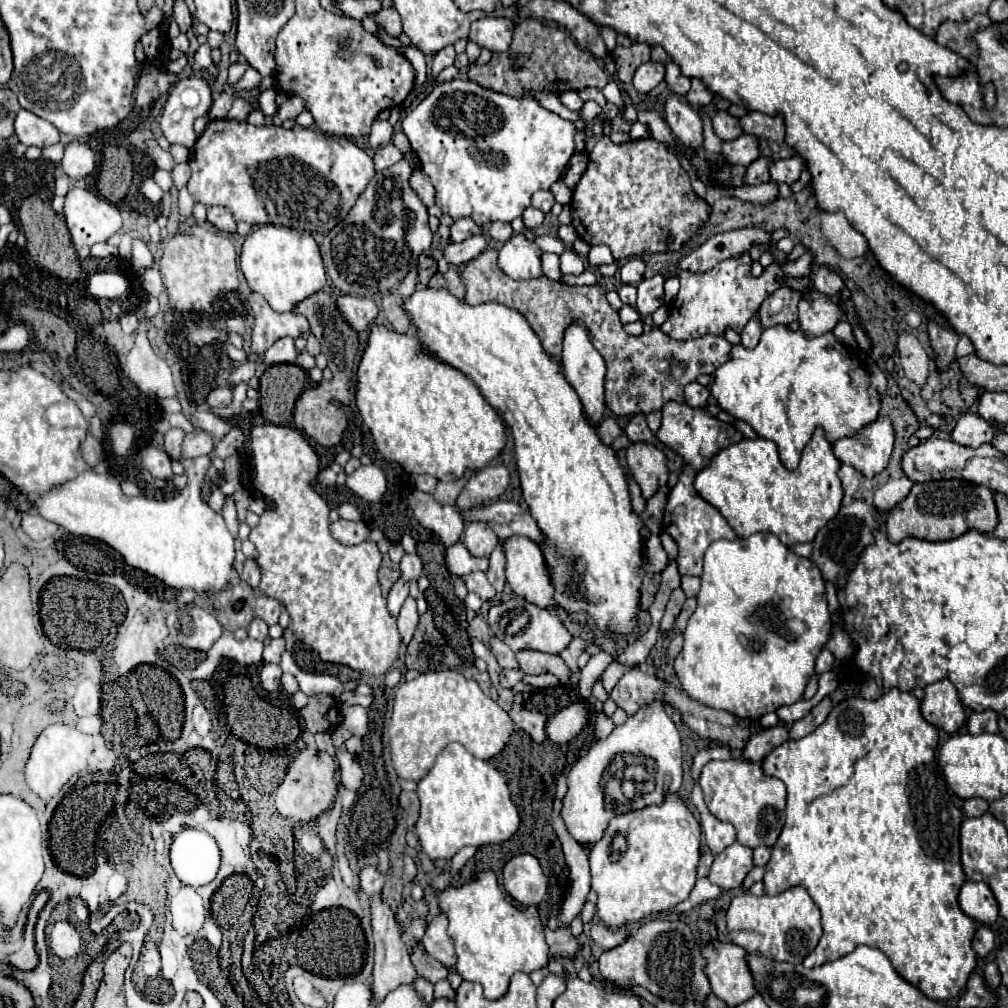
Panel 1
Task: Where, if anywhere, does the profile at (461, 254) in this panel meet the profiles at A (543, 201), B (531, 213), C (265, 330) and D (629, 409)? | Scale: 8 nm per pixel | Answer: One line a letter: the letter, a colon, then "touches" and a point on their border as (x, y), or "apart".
A: apart
B: apart
C: apart
D: touches (477, 256)

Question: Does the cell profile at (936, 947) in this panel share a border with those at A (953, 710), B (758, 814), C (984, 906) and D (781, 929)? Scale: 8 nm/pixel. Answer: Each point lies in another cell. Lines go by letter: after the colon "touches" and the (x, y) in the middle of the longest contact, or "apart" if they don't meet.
A: touches (925, 719)
B: touches (786, 798)
C: touches (961, 908)
D: touches (813, 902)

